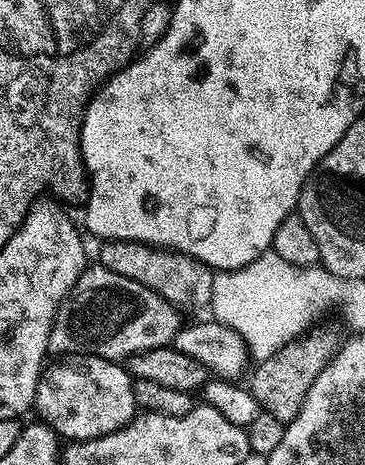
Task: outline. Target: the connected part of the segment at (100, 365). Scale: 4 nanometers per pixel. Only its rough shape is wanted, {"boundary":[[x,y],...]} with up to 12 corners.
{"boundary":[[81,352],[38,379],[33,409],[66,440],[139,409],[121,361]]}

